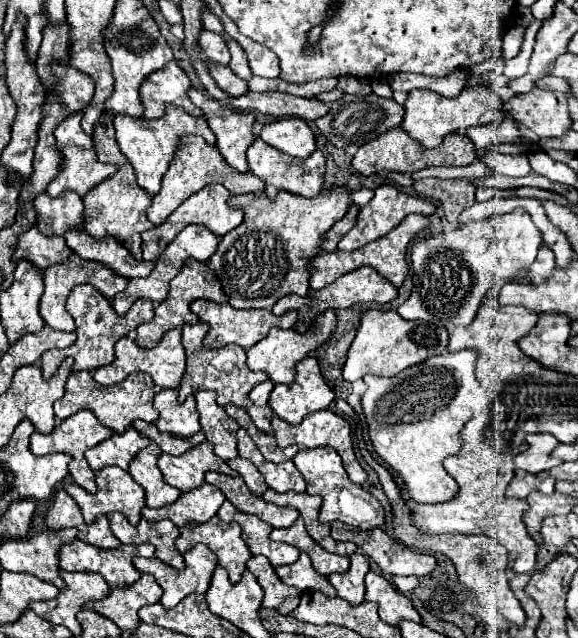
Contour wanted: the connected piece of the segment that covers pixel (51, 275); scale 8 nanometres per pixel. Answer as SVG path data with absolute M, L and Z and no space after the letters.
M72 253L72 257L68 257L68 261L52 265L46 275L44 275L44 295L40 299L40 317L44 319L44 323L48 327L52 327L54 331L74 331L74 319L72 315L66 311L66 299L72 293L72 289L76 285L88 283L94 289L98 289L106 299L114 299L116 293L124 291L124 287L128 285L128 279L116 275L114 271L110 271L108 267L104 267L102 263L94 263L94 261L84 261L78 255Z

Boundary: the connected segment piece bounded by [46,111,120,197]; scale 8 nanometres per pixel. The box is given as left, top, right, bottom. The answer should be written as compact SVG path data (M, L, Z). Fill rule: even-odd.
M78 111L76 115L70 115L68 119L64 119L60 127L56 127L56 143L60 147L60 153L64 155L64 171L60 171L60 175L48 185L46 193L50 197L58 197L64 191L74 191L80 197L84 197L90 189L94 189L96 185L100 185L104 179L108 179L110 175L114 175L120 169L118 165L108 165L108 163L98 161L94 141L92 137L84 135L84 129L80 127L80 119L82 119L82 113Z

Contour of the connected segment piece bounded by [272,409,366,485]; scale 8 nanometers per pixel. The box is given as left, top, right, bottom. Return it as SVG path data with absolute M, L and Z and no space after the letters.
M324 409L324 411L318 411L318 413L308 415L300 425L290 425L290 423L286 423L280 417L274 417L272 419L272 427L274 427L274 437L278 439L278 445L282 449L288 447L288 445L298 445L298 447L306 447L306 449L314 449L314 447L328 445L328 447L332 447L332 449L336 449L340 453L342 463L344 463L344 469L346 469L348 477L352 479L352 483L362 485L366 481L366 471L360 467L360 463L354 457L352 439L350 439L350 425L340 415L332 413L330 409Z

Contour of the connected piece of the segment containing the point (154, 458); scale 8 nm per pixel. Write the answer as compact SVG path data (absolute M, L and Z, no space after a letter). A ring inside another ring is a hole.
M150 443L136 459L130 463L130 475L138 485L142 485L146 493L146 505L148 507L164 507L178 501L180 491L170 487L158 469L158 457L162 455L160 447L156 443Z

